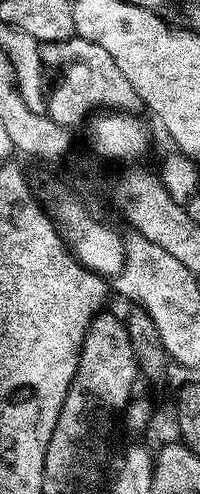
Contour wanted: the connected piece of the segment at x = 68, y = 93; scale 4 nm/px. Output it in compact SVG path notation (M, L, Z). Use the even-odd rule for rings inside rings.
M73 37L57 43L43 44L40 55L42 63L48 69L52 69L55 63L68 63L56 83L56 88L53 91L51 88L46 95L46 114L55 123L71 128L72 123L83 124L86 116L97 109L115 109L129 113L141 110L142 104L134 85L126 81L126 73L118 69L118 61L114 61L114 57L110 57L110 53L102 49L102 45L89 39Z

